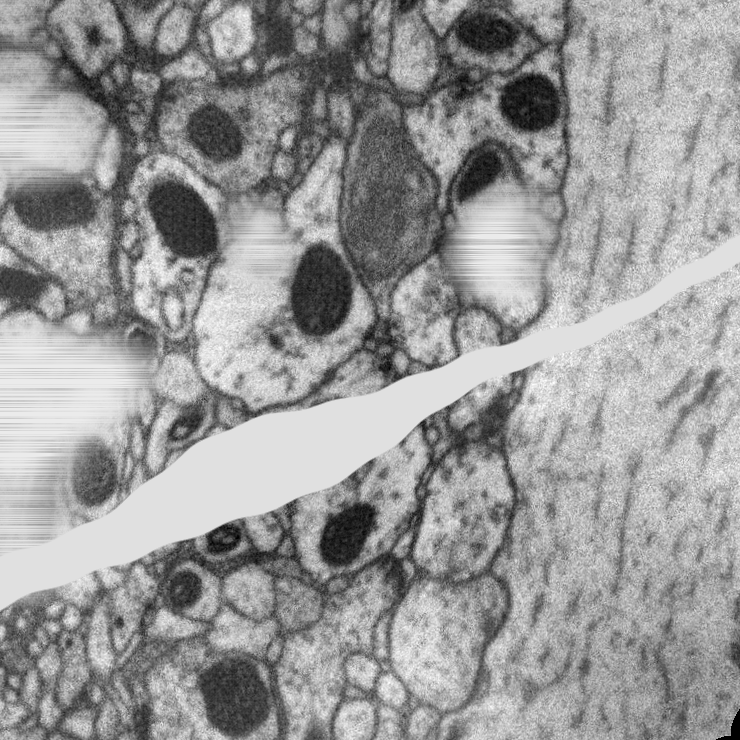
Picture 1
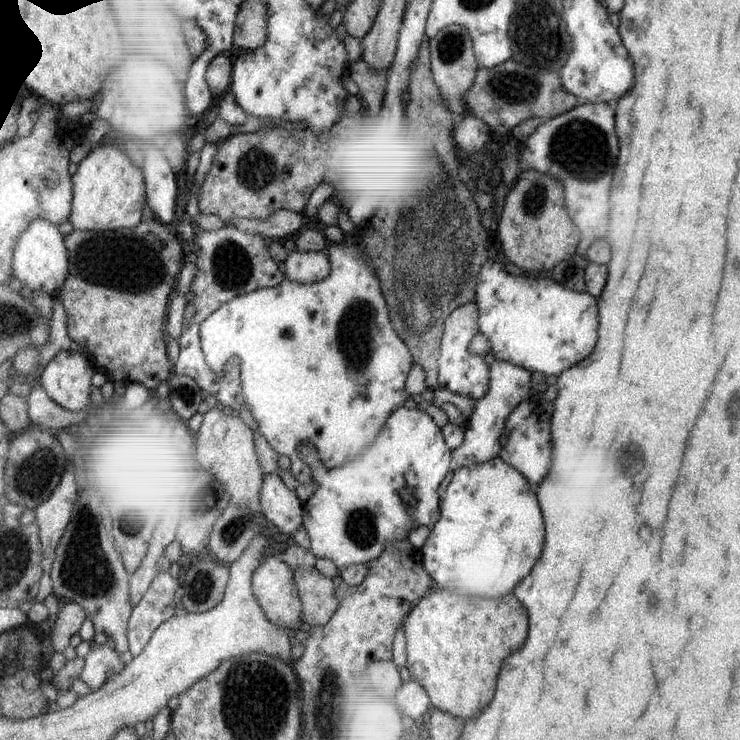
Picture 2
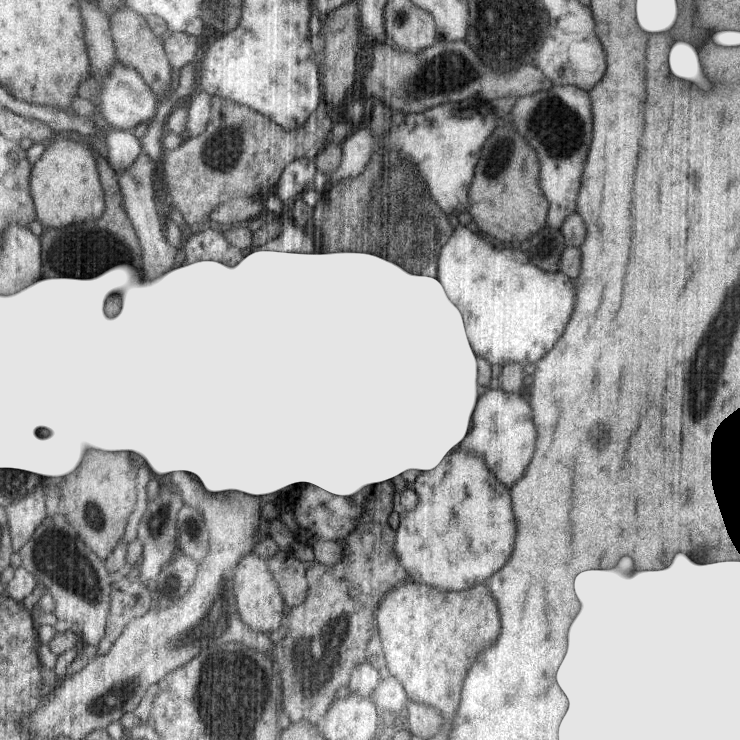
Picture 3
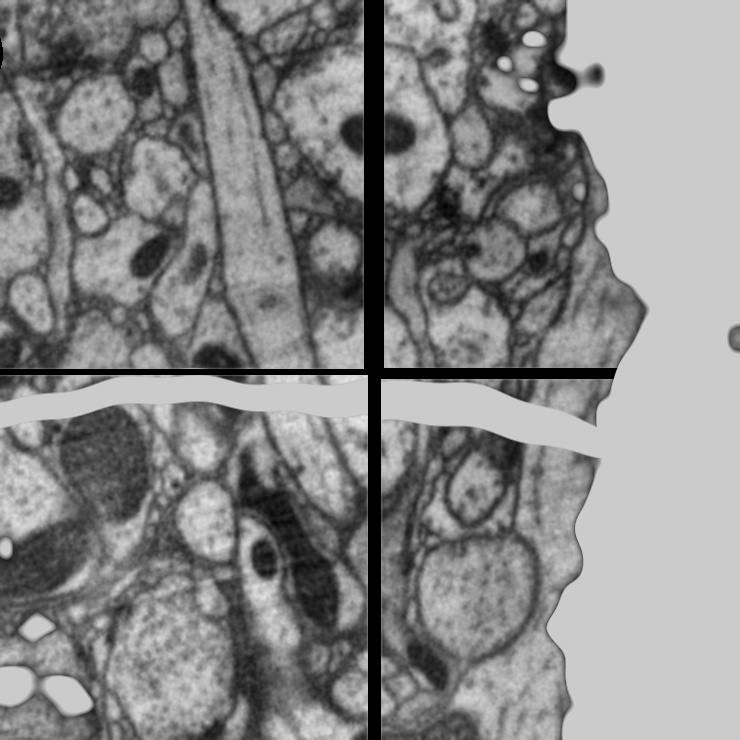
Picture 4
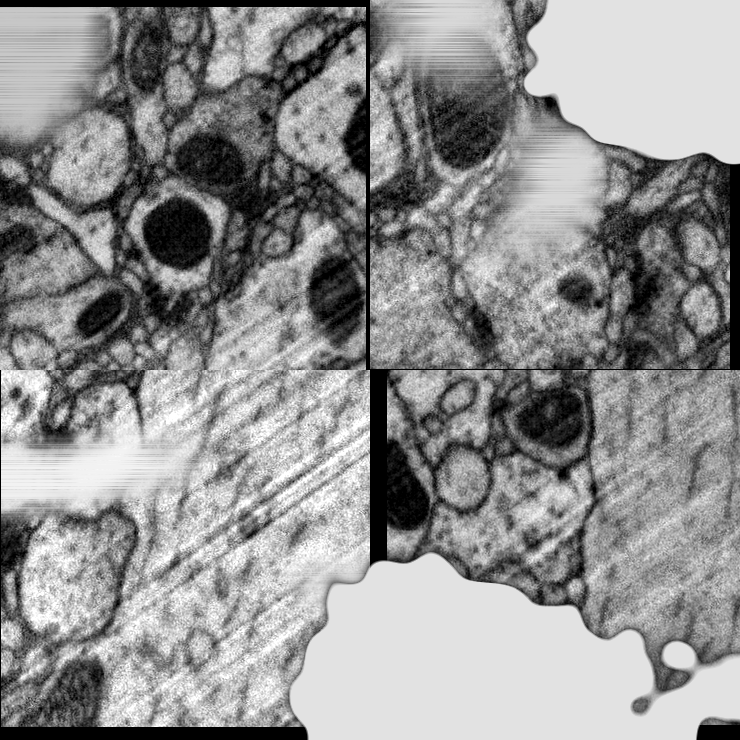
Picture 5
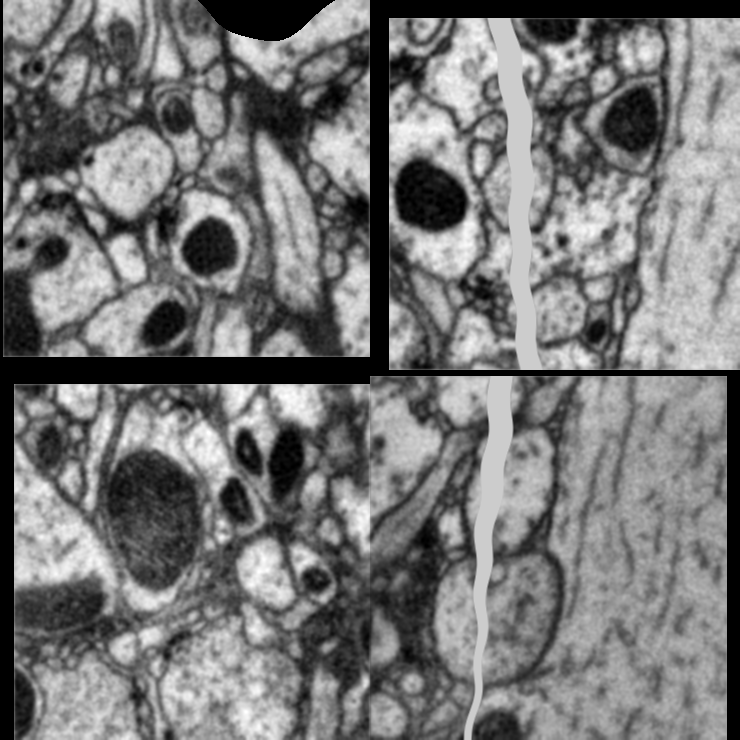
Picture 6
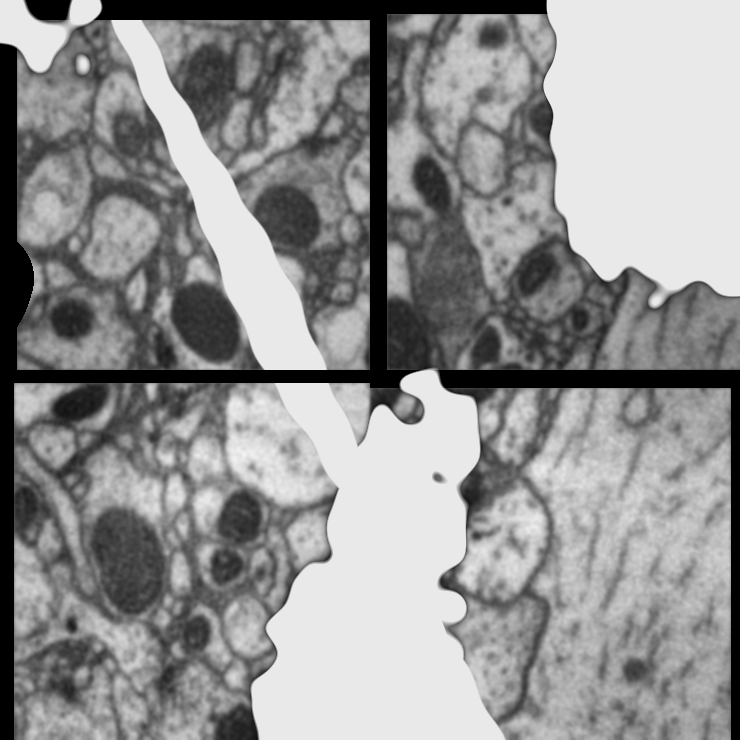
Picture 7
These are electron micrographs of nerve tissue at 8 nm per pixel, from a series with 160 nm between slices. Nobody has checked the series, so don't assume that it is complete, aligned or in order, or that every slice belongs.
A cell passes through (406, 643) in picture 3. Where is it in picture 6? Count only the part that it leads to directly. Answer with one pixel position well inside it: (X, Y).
(467, 618)

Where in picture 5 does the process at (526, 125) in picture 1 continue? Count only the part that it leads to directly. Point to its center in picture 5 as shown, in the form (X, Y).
(532, 515)

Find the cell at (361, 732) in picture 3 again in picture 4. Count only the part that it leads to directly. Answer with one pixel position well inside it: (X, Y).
(354, 693)

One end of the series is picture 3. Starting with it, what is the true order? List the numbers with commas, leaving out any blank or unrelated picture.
3, 2, 1, 7, 5, 6, 4

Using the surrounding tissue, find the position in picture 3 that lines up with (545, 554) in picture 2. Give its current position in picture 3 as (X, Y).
(515, 533)

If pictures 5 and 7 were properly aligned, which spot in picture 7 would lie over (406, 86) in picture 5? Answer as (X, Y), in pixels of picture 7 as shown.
(67, 539)

